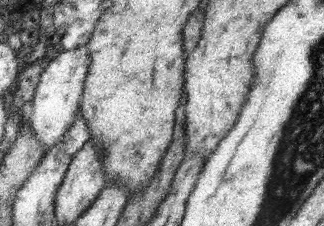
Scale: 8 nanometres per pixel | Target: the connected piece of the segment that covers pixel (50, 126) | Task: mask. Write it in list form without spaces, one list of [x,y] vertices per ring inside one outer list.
[[[85,47],[73,51],[64,50],[50,61],[44,73],[40,75],[40,83],[31,99],[32,116],[29,124],[32,126],[35,138],[42,144],[46,152],[60,144],[64,134],[72,127],[76,119],[89,65],[90,52]]]

